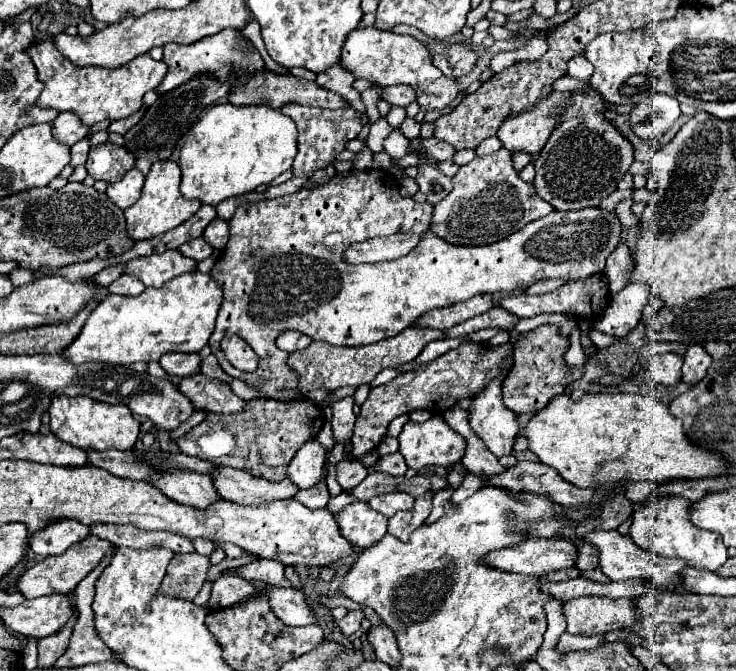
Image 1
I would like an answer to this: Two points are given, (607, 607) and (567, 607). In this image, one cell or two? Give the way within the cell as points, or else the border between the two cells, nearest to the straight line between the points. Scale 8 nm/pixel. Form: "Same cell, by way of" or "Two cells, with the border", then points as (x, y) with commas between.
Same cell, by way of (587, 612)

